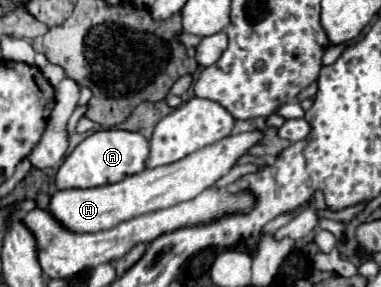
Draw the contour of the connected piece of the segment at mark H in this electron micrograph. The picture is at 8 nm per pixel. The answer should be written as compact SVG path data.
M262 131L228 135L216 143L184 157L178 163L156 167L156 169L146 169L142 173L136 173L136 175L122 179L120 183L92 187L92 189L58 191L50 199L48 211L60 223L64 223L64 227L68 227L70 231L102 231L102 229L114 227L116 223L122 223L124 219L132 219L136 215L144 215L150 211L172 207L176 203L194 199L196 195L200 195L200 191L212 187L220 177L224 177L236 165L236 161L248 149L258 145L262 141L262 137L264 137Z

